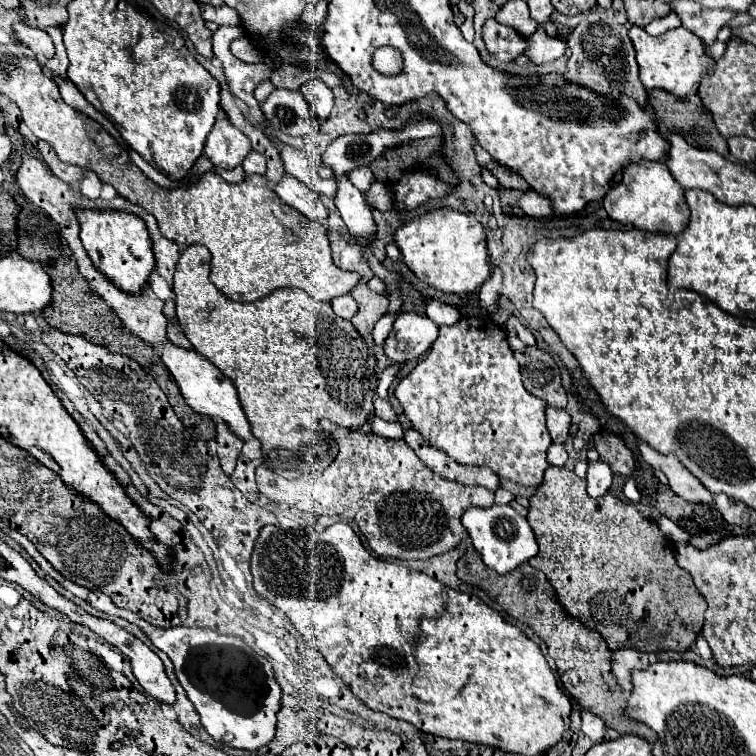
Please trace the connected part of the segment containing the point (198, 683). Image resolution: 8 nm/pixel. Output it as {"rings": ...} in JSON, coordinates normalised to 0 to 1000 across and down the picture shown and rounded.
{"rings":[[[134,782],[120,784],[120,795],[123,787],[126,806],[163,816],[173,827],[187,829],[200,851],[229,874],[231,893],[245,911],[247,925],[258,933],[266,959],[284,980],[337,993],[364,975],[364,946],[372,938],[372,909],[364,901],[358,877],[348,866],[337,864],[319,843],[292,840],[274,829],[205,829],[176,808],[149,800],[149,795]]]}

